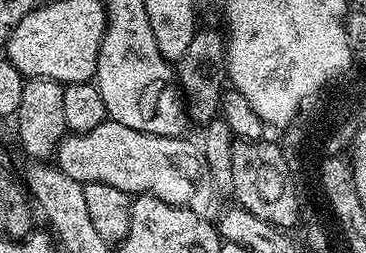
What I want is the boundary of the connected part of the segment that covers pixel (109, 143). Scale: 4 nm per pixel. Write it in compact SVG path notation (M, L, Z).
M111 119L102 122L94 131L85 133L68 133L54 154L54 164L70 179L87 183L97 181L110 187L118 187L118 191L126 191L130 195L147 195L157 197L171 205L194 211L194 215L205 219L215 218L218 194L211 181L210 170L204 158L204 150L199 144L188 141L187 136L163 137L150 135L146 131L134 131L134 127L126 127Z

